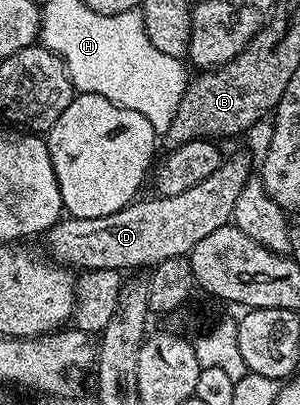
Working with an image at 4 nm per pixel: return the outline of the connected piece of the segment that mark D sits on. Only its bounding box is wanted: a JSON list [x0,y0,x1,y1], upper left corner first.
[44,153,250,271]

